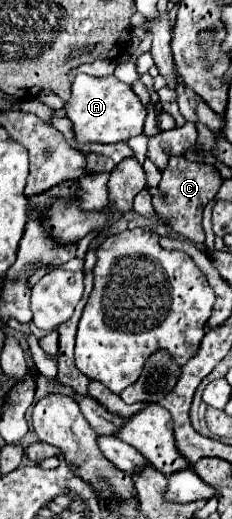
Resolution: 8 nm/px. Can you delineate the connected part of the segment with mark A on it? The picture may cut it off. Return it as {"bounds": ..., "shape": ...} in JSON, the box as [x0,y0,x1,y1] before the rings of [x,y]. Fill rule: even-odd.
{"bounds":[64,73,146,143],"shape":[[[78,73],[72,79],[72,97],[64,103],[66,117],[72,121],[76,141],[86,143],[120,143],[128,141],[142,133],[146,109],[140,99],[134,95],[130,85],[122,83],[114,75],[110,77],[92,77]]]}

